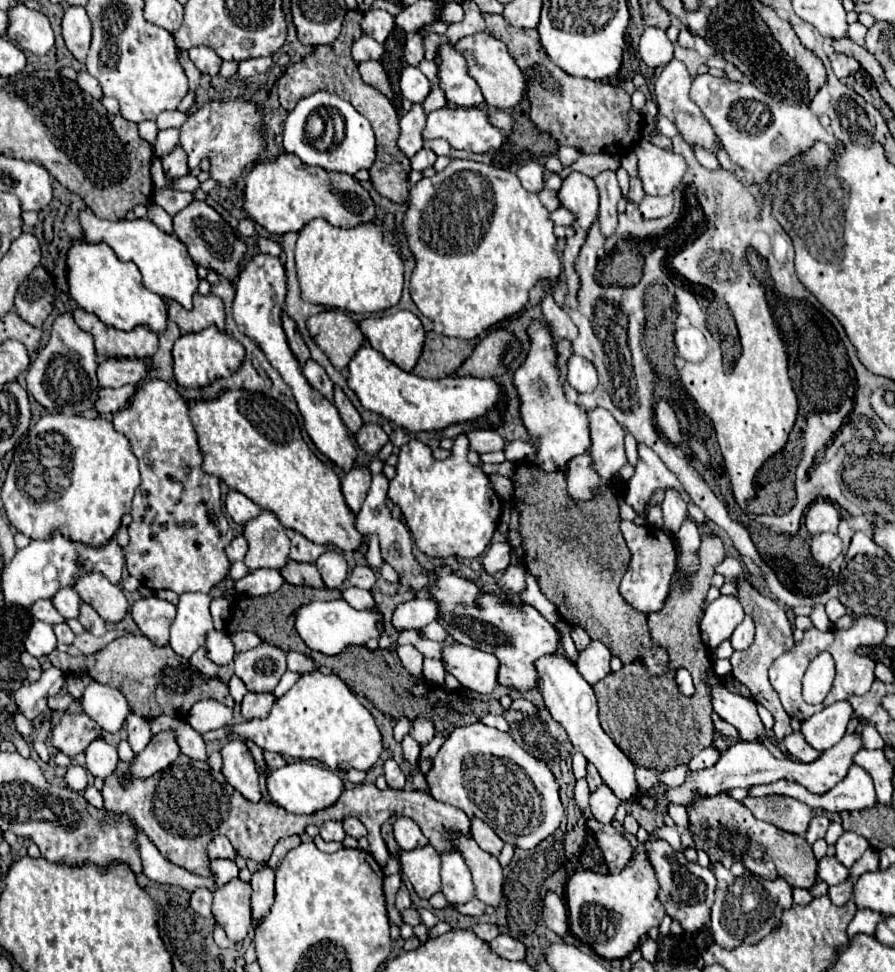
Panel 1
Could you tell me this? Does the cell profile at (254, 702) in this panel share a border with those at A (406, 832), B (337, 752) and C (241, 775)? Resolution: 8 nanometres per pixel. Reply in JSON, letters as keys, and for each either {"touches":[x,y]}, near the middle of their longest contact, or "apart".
{"A":"apart","B":{"touches":[263,717]},"C":"apart"}

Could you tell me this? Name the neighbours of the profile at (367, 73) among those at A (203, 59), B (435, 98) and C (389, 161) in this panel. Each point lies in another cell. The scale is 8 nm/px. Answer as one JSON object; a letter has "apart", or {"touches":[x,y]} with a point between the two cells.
{"A":"apart","B":"apart","C":{"touches":[372,85]}}

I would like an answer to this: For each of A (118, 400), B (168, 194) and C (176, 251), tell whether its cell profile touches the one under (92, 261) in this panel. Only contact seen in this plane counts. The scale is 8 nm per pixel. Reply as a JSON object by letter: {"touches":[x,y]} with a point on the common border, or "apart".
{"A":"apart","B":"apart","C":{"touches":[127,261]}}

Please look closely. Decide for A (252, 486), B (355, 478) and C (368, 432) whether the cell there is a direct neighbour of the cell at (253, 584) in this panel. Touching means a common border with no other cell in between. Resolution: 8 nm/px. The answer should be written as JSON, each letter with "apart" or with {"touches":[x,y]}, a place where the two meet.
{"A":"apart","B":"apart","C":"apart"}

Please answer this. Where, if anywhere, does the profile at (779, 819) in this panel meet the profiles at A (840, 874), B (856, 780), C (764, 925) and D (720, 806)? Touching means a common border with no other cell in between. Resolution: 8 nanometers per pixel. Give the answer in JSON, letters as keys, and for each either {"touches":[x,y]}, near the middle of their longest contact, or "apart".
{"A":"apart","B":{"touches":[787,796]},"C":"apart","D":{"touches":[768,822]}}

